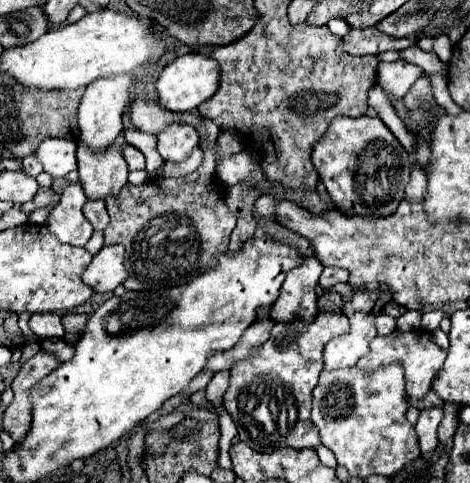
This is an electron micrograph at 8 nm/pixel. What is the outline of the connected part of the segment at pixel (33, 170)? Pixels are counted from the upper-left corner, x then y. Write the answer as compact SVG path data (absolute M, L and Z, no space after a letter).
M31 154L31 156L27 156L27 158L23 158L23 160L21 160L21 164L23 164L23 172L25 172L27 176L33 176L33 178L35 178L35 176L39 176L39 174L41 174L41 170L43 170L43 168L41 168L41 164L35 160L35 156L33 156L33 154Z

